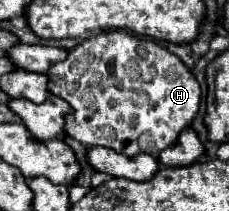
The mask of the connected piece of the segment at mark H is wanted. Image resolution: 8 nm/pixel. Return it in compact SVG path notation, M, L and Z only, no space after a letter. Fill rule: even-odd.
M108 30L86 38L76 48L68 50L66 60L52 64L46 76L50 94L60 96L72 108L72 114L64 118L66 136L78 140L86 148L104 146L116 150L118 154L122 152L124 156L158 156L164 148L176 142L180 130L184 130L194 120L200 108L200 84L180 62L180 58L156 42L126 30Z

